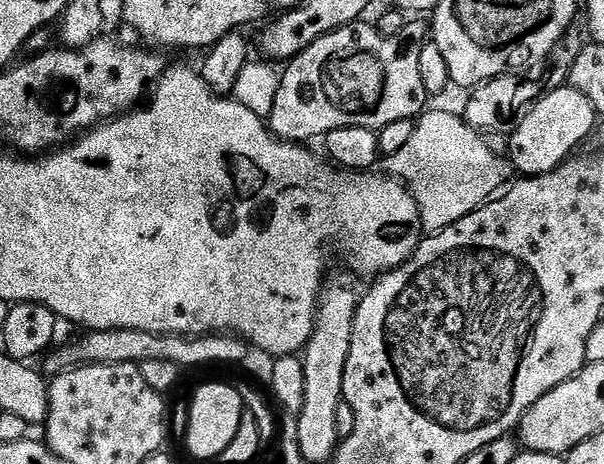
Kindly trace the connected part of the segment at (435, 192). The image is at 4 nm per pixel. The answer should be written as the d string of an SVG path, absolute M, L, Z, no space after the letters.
M433 108L426 109L416 119L411 140L407 140L399 152L388 155L383 166L411 192L421 213L421 229L426 235L446 230L451 224L463 220L463 216L478 210L515 174L508 157L491 152L484 137L460 113Z

